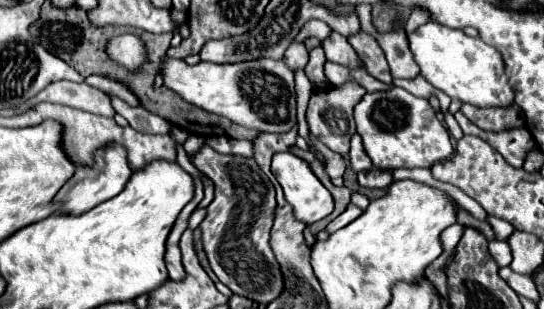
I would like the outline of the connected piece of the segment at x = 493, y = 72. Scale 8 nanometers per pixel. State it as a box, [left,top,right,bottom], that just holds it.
[407,20,513,108]

